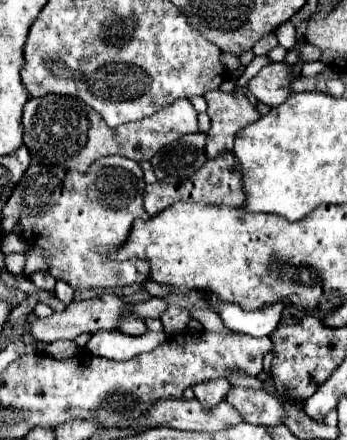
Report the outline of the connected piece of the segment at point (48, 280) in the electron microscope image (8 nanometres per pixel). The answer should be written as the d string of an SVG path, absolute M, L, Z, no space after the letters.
M35 271L29 279L31 279L39 289L47 289L47 291L55 289L55 283L57 283L57 279L55 279L49 271Z

